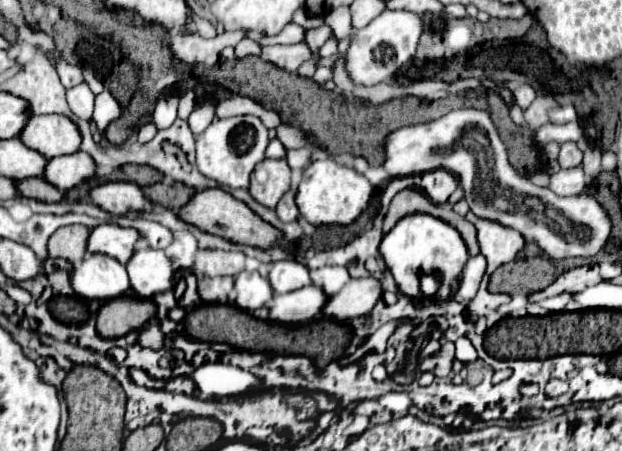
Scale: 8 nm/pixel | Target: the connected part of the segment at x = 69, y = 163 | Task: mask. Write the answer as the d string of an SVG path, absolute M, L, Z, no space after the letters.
M77 151L77 155L53 157L43 177L61 191L69 191L95 175L97 175L97 165L93 157L85 151Z

